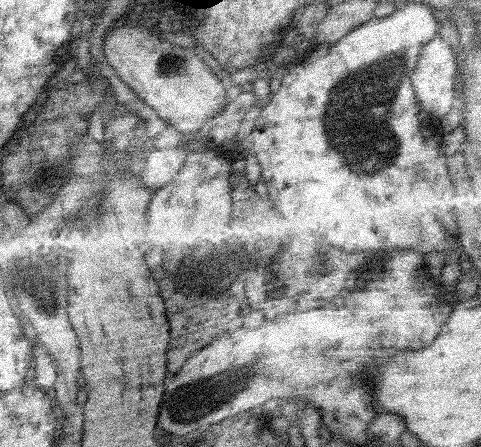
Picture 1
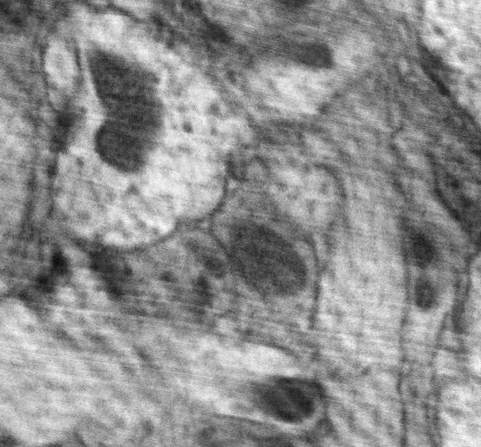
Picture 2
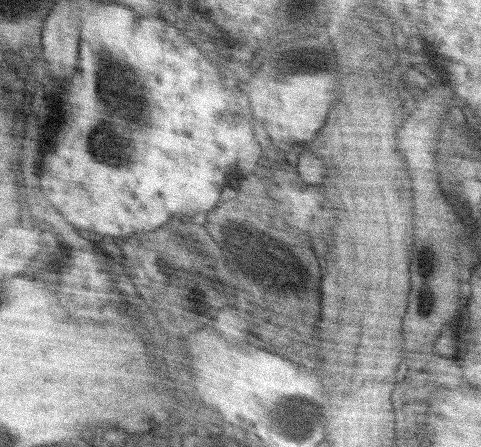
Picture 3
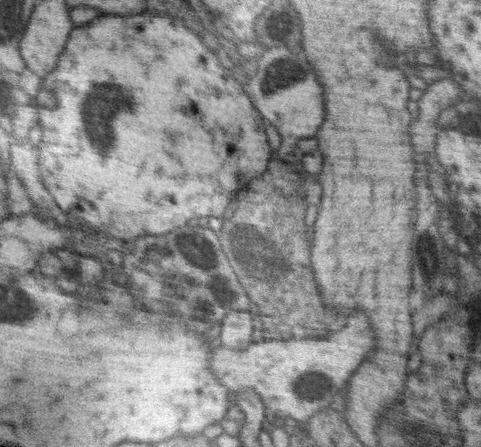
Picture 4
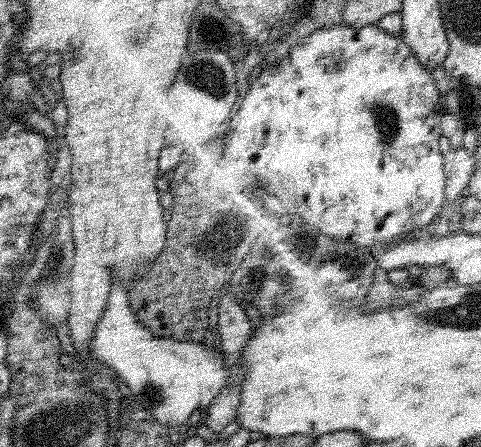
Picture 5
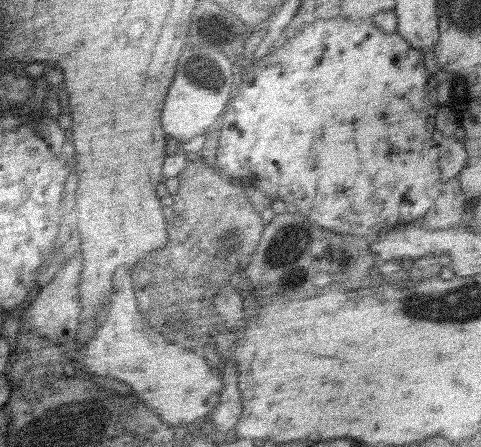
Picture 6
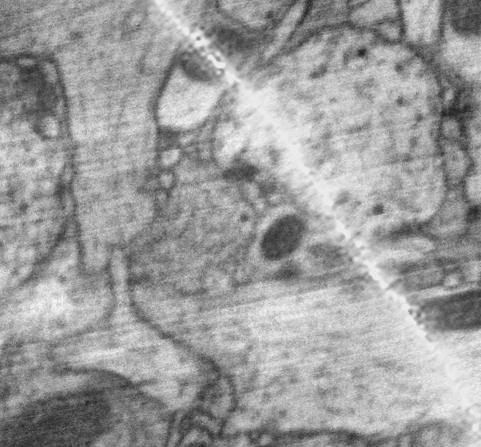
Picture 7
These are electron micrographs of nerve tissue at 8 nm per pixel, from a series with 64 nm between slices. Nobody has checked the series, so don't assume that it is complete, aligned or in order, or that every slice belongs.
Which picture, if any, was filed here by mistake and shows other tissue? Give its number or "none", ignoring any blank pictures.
none

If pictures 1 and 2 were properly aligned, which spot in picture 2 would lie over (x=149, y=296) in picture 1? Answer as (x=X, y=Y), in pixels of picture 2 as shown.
(x=329, y=293)

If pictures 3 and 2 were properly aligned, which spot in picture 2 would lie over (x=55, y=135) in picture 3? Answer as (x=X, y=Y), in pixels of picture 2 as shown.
(x=64, y=135)

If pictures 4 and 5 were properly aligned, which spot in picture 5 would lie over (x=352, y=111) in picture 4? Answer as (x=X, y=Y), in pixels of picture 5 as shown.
(x=125, y=104)

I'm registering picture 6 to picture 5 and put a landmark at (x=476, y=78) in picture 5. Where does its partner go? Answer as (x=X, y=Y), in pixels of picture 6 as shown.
(x=471, y=71)

